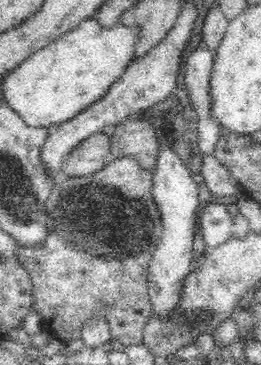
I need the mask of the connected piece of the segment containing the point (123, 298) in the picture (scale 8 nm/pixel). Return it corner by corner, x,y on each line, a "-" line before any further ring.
132,154
111,158
100,171
91,175
60,178
49,195
47,207
48,246
42,250
21,247
18,259
30,274
35,297
33,309
42,316
42,328
49,329
56,338
66,343
81,337
80,327
94,309
115,305
110,317
111,338
125,347
141,344
152,319
147,269
163,235
161,212
153,195
153,169
144,168

